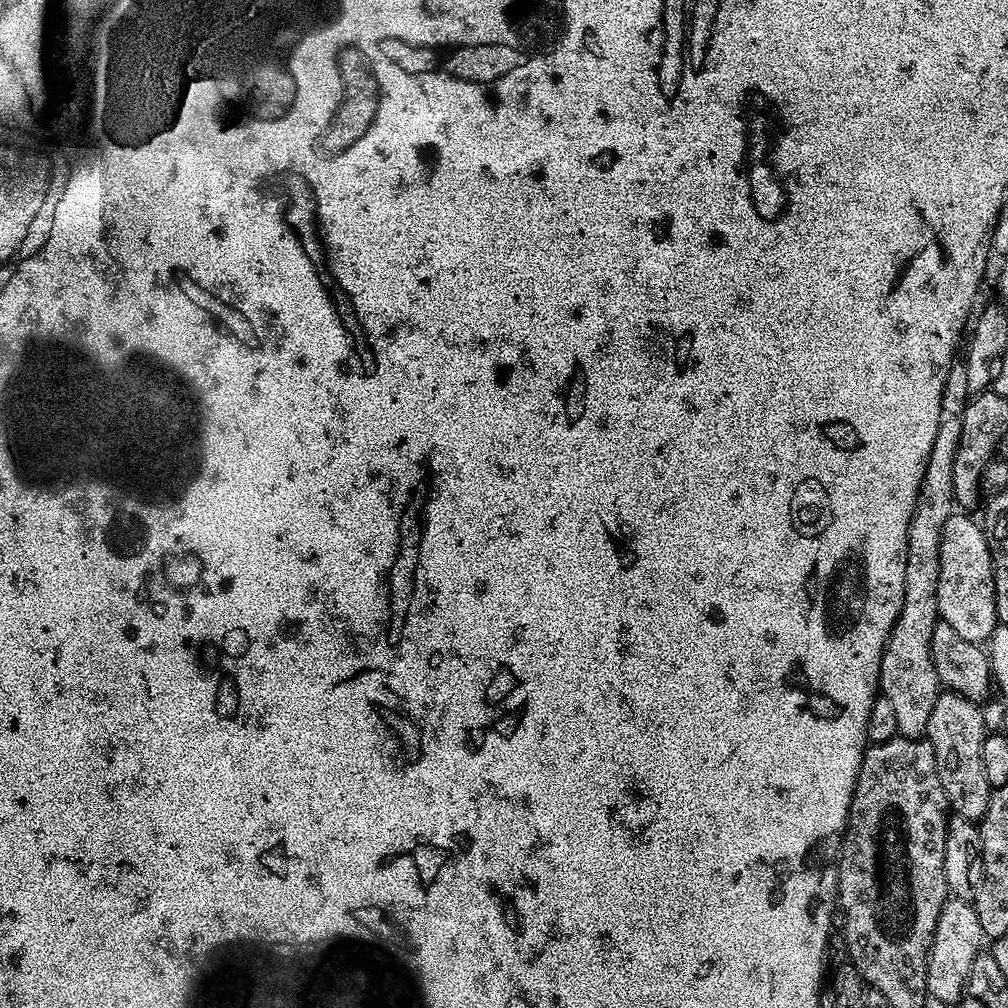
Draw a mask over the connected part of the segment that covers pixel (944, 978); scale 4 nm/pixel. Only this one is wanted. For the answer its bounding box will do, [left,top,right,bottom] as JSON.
[926,898,985,1006]

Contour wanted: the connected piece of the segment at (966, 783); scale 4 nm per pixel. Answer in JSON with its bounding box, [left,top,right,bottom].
[926,691,993,822]

